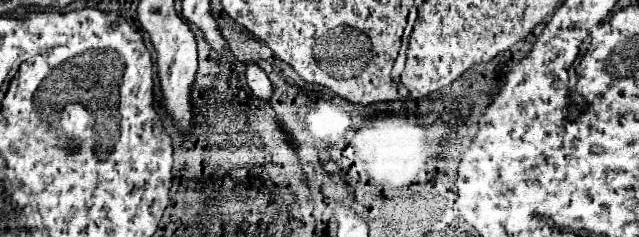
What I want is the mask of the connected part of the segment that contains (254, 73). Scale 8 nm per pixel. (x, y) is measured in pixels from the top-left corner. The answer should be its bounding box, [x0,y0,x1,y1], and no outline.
[246,64,274,102]

